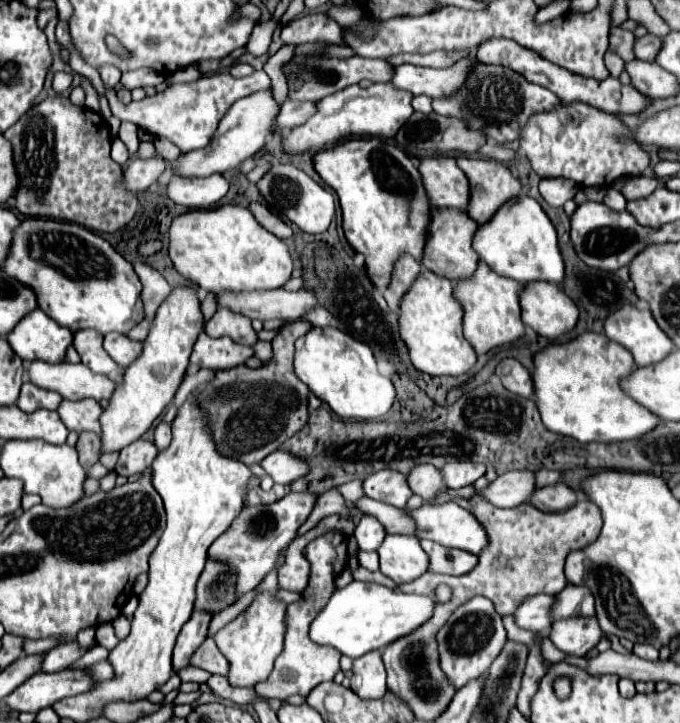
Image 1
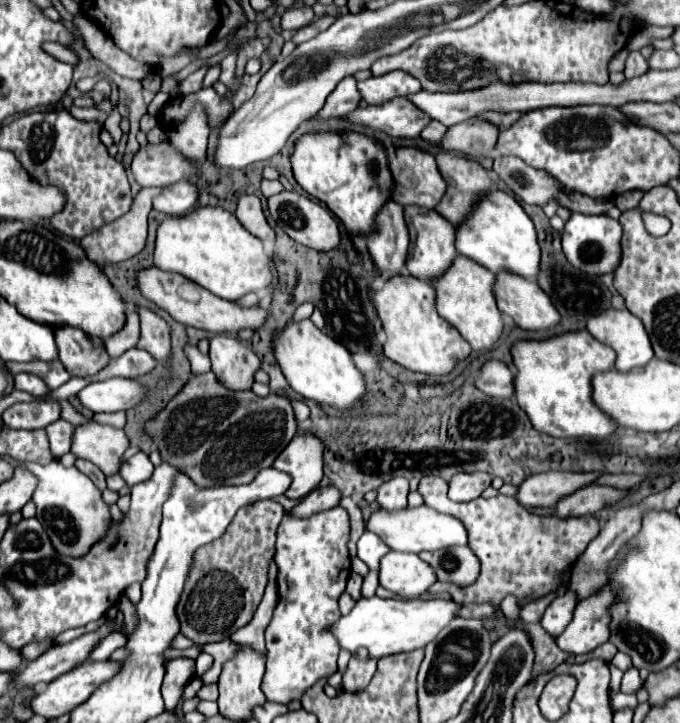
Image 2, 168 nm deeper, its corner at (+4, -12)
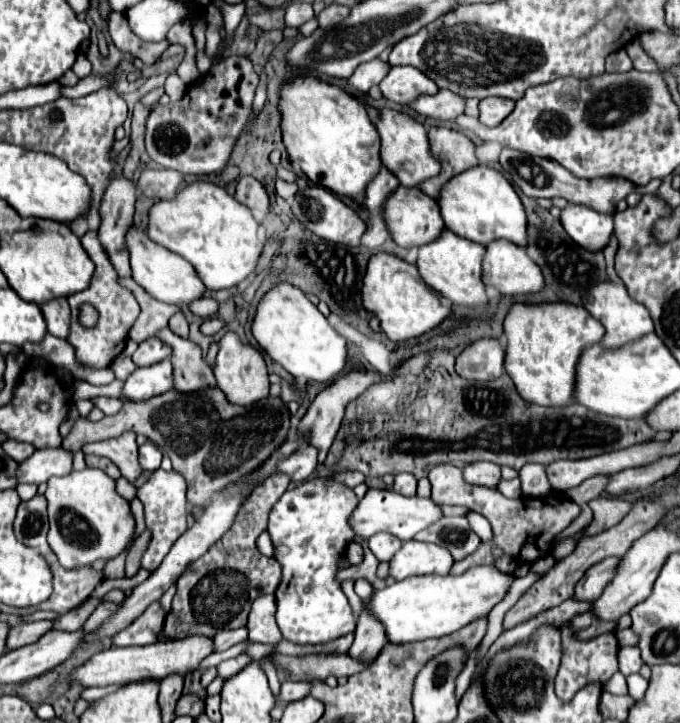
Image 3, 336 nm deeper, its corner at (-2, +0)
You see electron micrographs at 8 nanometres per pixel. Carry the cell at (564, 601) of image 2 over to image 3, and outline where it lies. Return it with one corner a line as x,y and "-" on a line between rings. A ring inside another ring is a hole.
611,556
611,558
597,562
593,568
589,568
585,572
583,580
579,580
573,598
577,598
577,600
597,600
597,596
601,596
601,592
605,590
605,584
609,584
613,574
617,572
619,562
621,562
621,558

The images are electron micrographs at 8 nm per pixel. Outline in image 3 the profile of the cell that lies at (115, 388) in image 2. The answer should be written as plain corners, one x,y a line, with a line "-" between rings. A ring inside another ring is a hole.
171,358
157,362
147,368
137,368
125,382
123,396
131,400
149,400
161,396
173,388
173,366

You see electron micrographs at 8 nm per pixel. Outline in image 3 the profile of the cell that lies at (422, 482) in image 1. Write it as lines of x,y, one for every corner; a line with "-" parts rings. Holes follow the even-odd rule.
451,464
435,466
429,472
429,480
431,480
431,486
433,486
431,500
435,504
461,504
461,506
467,506
473,512
485,516
491,522
493,534
495,534
495,540
491,544
483,542
475,554
467,556
461,562
455,562
453,568
451,568
451,574
463,574
471,566
493,564
493,556
491,556
493,544
503,548
513,558
521,558
525,562
535,562
537,558
551,552
551,542
553,542
555,534
565,530
579,516
579,506
575,502
571,502
569,498
563,500
559,496
545,496
545,498
517,498
517,500
511,500
511,498
505,498
499,490
467,484
463,480
461,468
451,466

